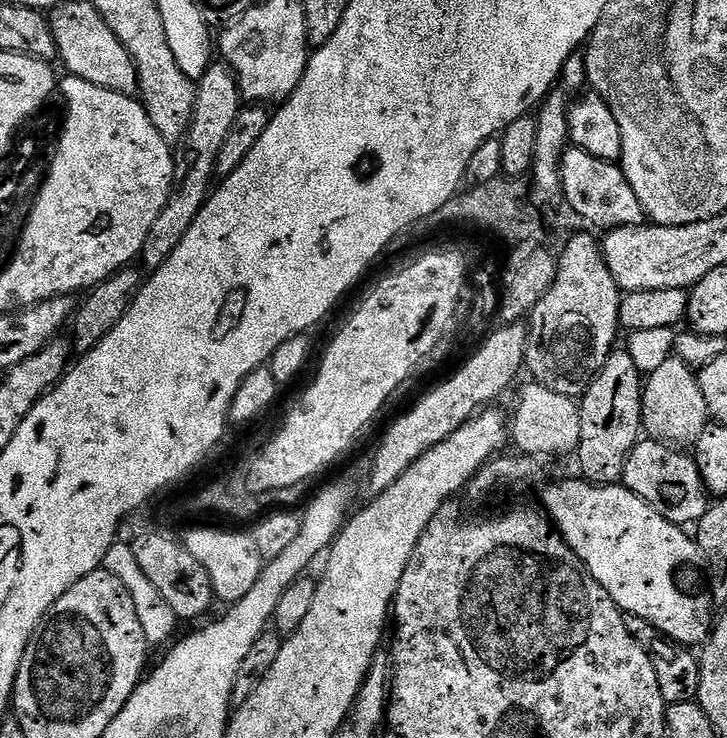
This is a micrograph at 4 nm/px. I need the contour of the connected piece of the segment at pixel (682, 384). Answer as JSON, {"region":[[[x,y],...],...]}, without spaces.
{"region":[[[673,354],[658,370],[647,373],[644,383],[644,397],[642,398],[642,425],[643,431],[653,440],[662,440],[665,444],[673,446],[692,446],[710,423],[706,410],[706,398],[702,398],[700,381],[697,373],[684,360],[679,360],[679,355]]]}

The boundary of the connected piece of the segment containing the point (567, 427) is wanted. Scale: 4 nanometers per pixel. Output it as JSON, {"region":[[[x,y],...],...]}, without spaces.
{"region":[[[535,382],[520,392],[520,405],[516,408],[516,417],[510,420],[510,440],[517,444],[519,451],[529,458],[536,456],[568,456],[577,451],[582,438],[582,418],[580,405],[566,394],[558,394],[558,390],[550,390]]]}

